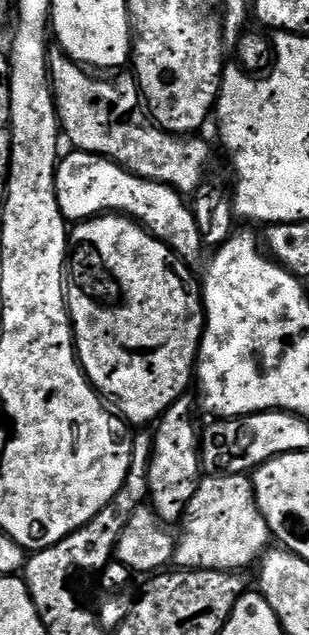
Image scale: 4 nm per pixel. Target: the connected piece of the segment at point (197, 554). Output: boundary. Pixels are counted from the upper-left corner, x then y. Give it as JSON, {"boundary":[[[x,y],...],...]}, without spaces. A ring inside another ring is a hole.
{"boundary":[[[247,474],[203,476],[181,527],[183,534],[180,531],[175,542],[173,562],[179,570],[244,571],[252,561],[261,558],[272,541],[267,522],[255,503],[253,480]]]}

